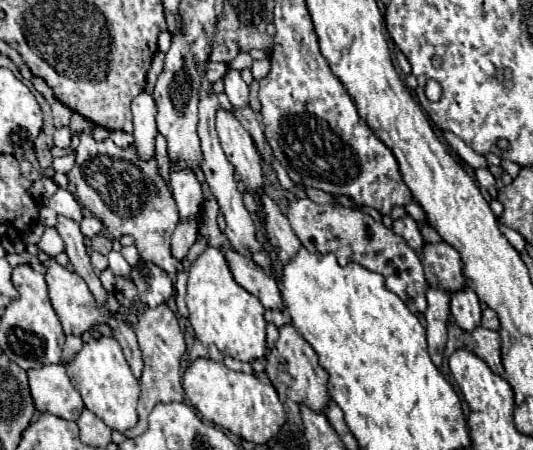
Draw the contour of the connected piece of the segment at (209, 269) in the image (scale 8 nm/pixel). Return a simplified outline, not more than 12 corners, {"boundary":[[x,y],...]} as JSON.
{"boundary":[[220,249],[188,271],[202,345],[244,363],[266,355],[264,307]]}

